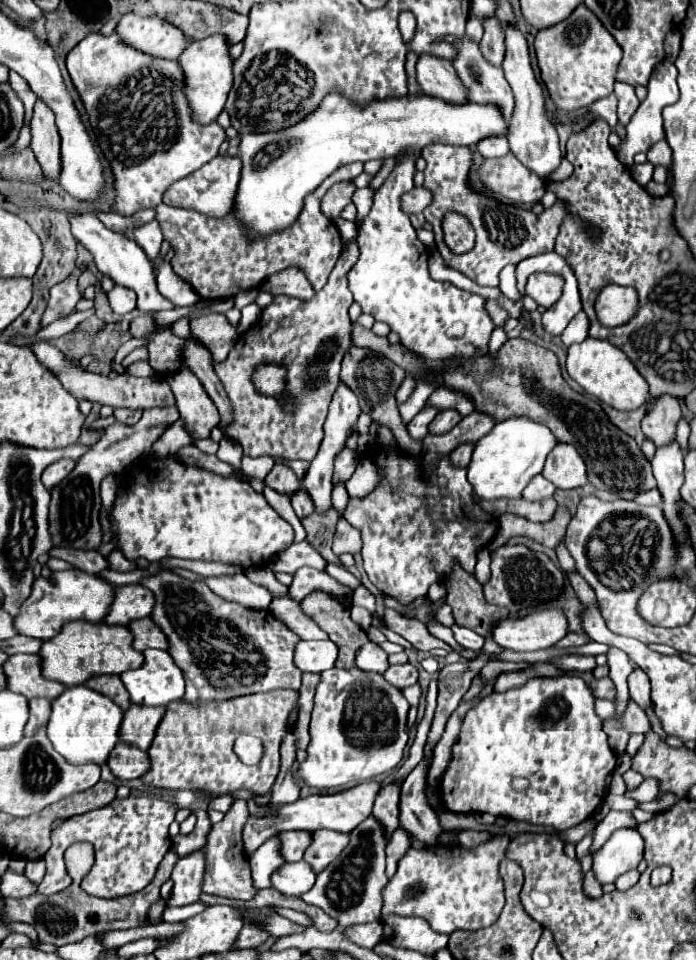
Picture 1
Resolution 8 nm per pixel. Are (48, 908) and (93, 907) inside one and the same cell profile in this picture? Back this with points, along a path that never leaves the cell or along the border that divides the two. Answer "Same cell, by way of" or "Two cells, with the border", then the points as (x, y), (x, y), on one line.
Same cell, by way of (70, 913)

